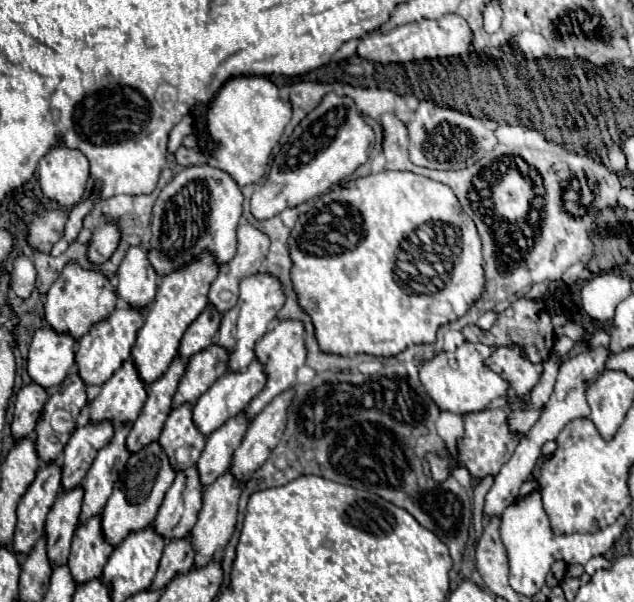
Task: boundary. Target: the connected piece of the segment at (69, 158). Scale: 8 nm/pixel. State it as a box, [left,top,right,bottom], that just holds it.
[39,147,89,207]

